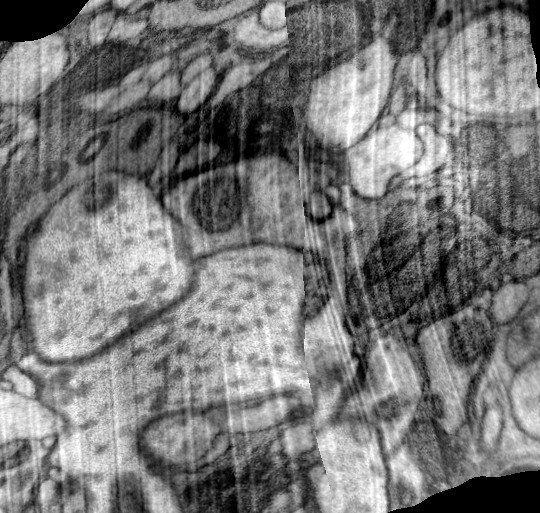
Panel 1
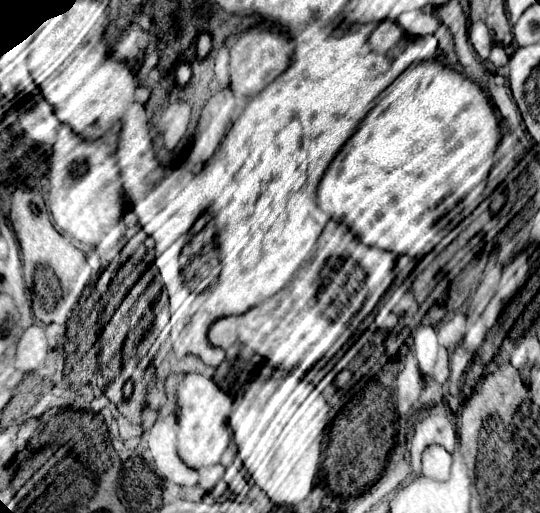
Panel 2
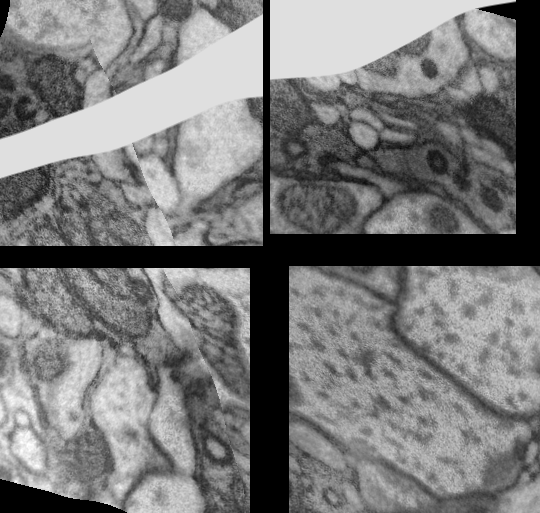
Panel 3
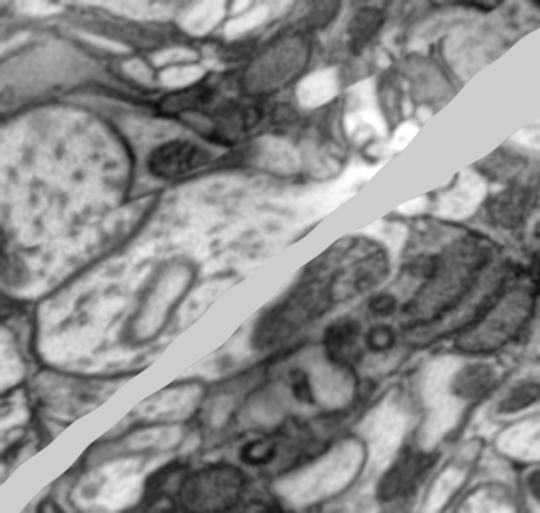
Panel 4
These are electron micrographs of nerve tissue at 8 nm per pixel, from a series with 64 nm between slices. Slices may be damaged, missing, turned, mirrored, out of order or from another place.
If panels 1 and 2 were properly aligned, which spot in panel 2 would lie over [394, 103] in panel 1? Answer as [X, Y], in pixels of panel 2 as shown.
[234, 478]

